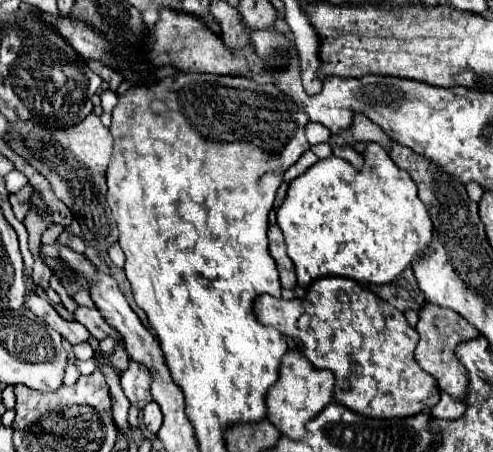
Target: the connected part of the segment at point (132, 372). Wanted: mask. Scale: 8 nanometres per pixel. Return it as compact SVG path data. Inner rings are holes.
M130 360L130 366L120 374L120 384L122 384L124 394L128 396L130 404L138 406L140 410L148 402L152 402L150 382L152 382L152 376L150 376L148 368L144 368L144 364L138 364L134 360Z

